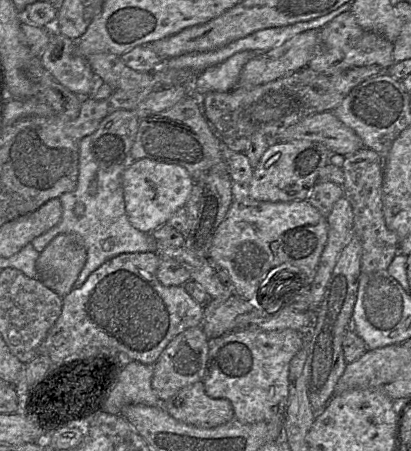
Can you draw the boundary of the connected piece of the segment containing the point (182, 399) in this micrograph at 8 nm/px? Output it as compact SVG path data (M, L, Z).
M202 381L180 389L163 407L176 420L199 428L214 428L234 418L230 401L209 397Z

